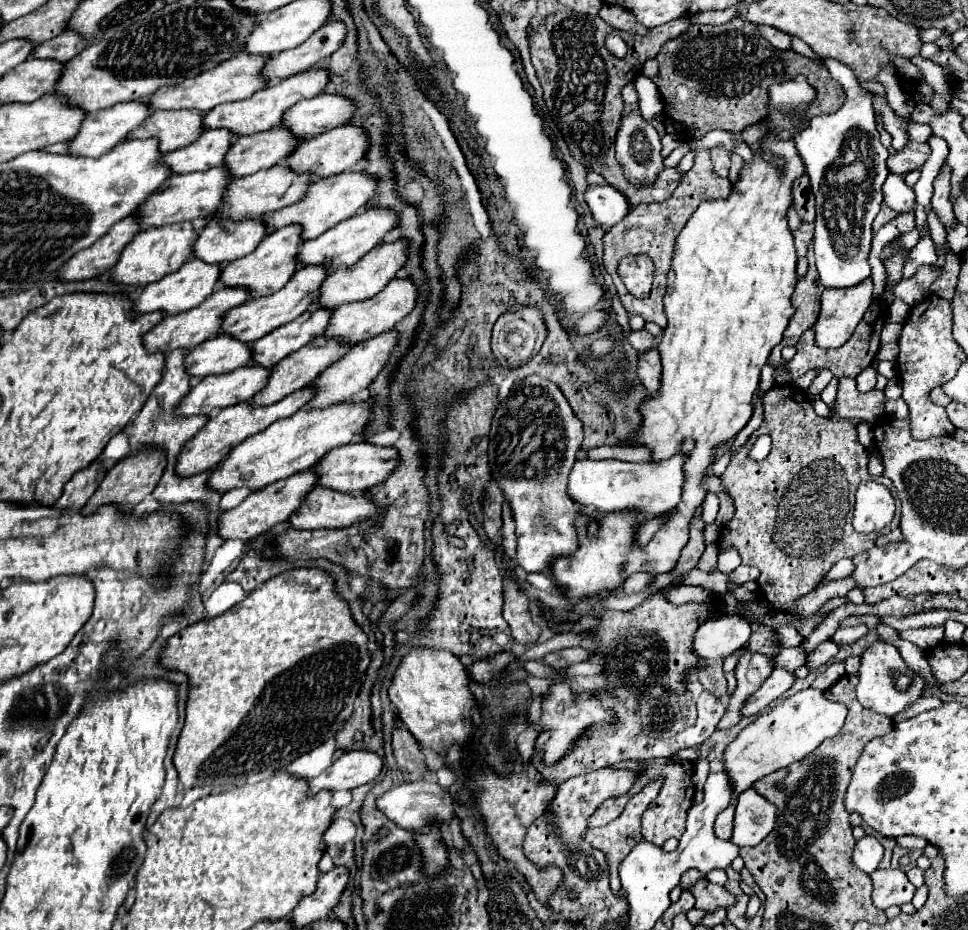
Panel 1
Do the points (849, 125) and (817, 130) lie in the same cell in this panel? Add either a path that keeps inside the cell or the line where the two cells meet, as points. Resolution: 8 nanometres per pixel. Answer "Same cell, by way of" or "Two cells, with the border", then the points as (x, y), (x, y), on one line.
Same cell, by way of (833, 132)

